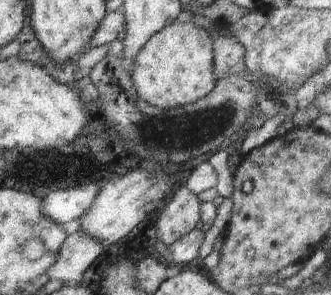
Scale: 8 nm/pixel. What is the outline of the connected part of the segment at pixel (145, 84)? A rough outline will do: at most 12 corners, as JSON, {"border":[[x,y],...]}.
{"border":[[190,22],[136,54],[132,88],[157,108],[208,96],[212,38]]}

